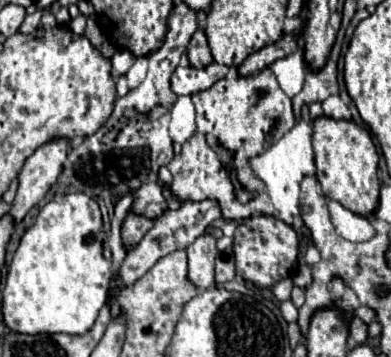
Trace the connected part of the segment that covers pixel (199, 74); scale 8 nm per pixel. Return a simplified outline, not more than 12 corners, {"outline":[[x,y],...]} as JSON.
{"outline":[[212,62],[206,68],[180,64],[172,92],[192,96],[208,90],[231,68]]}

